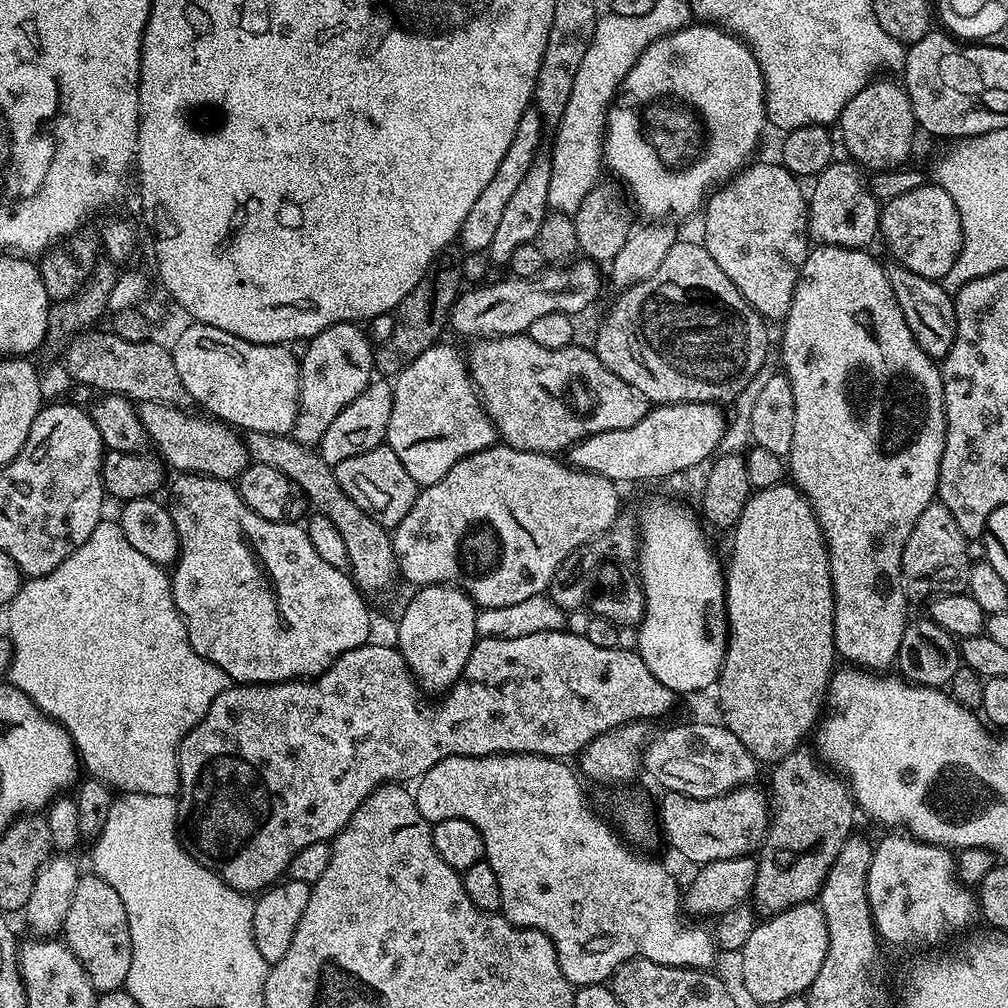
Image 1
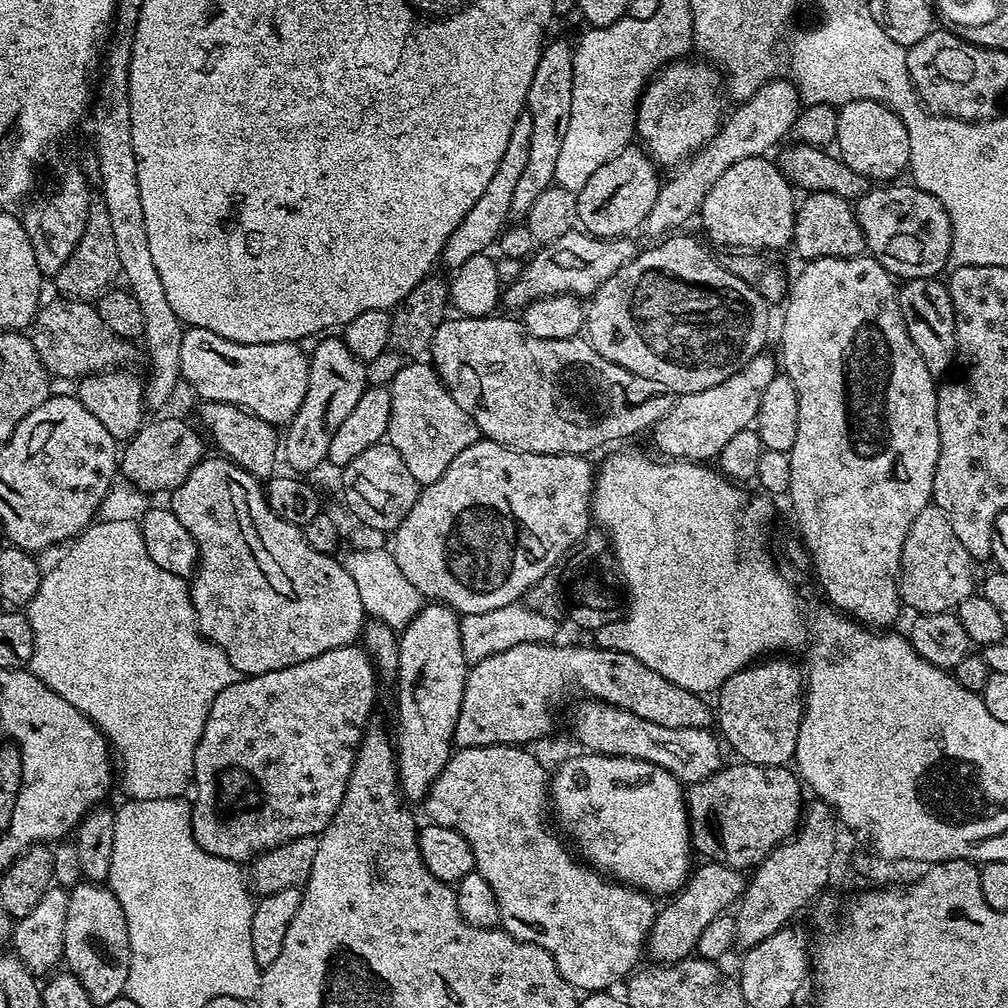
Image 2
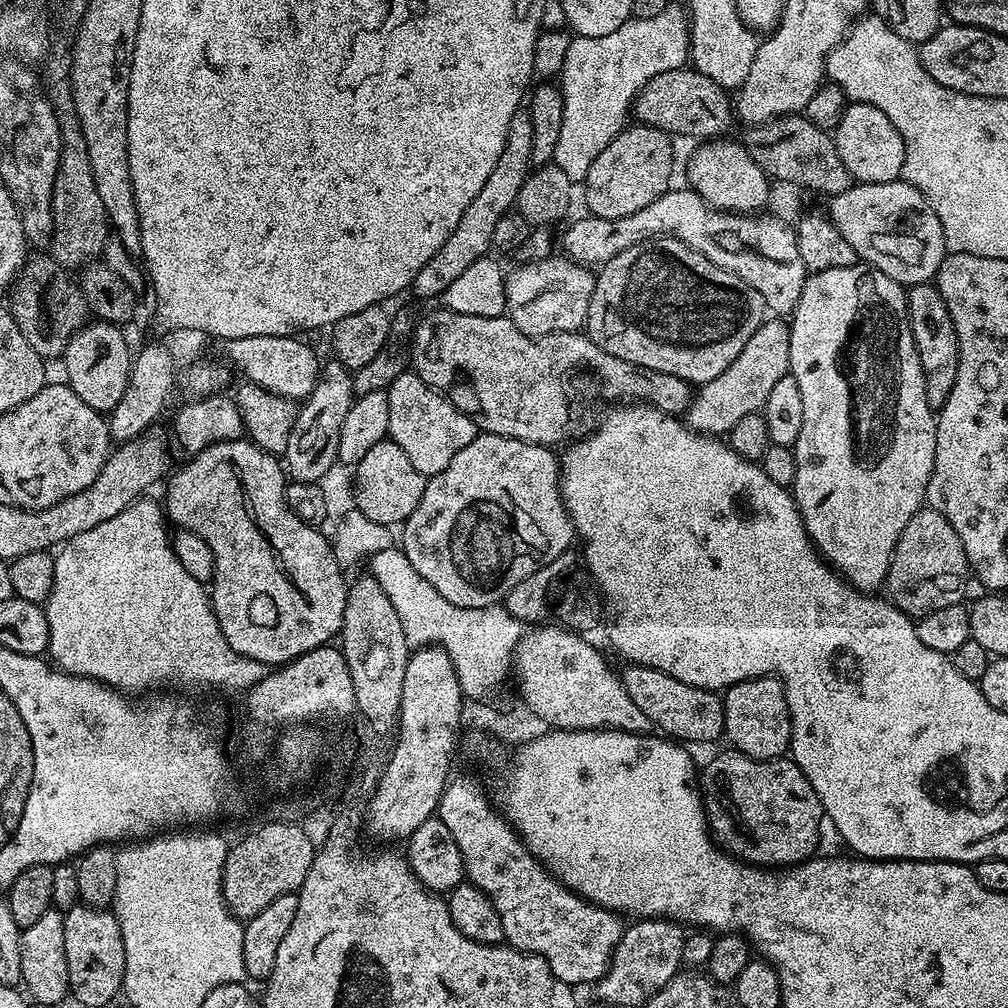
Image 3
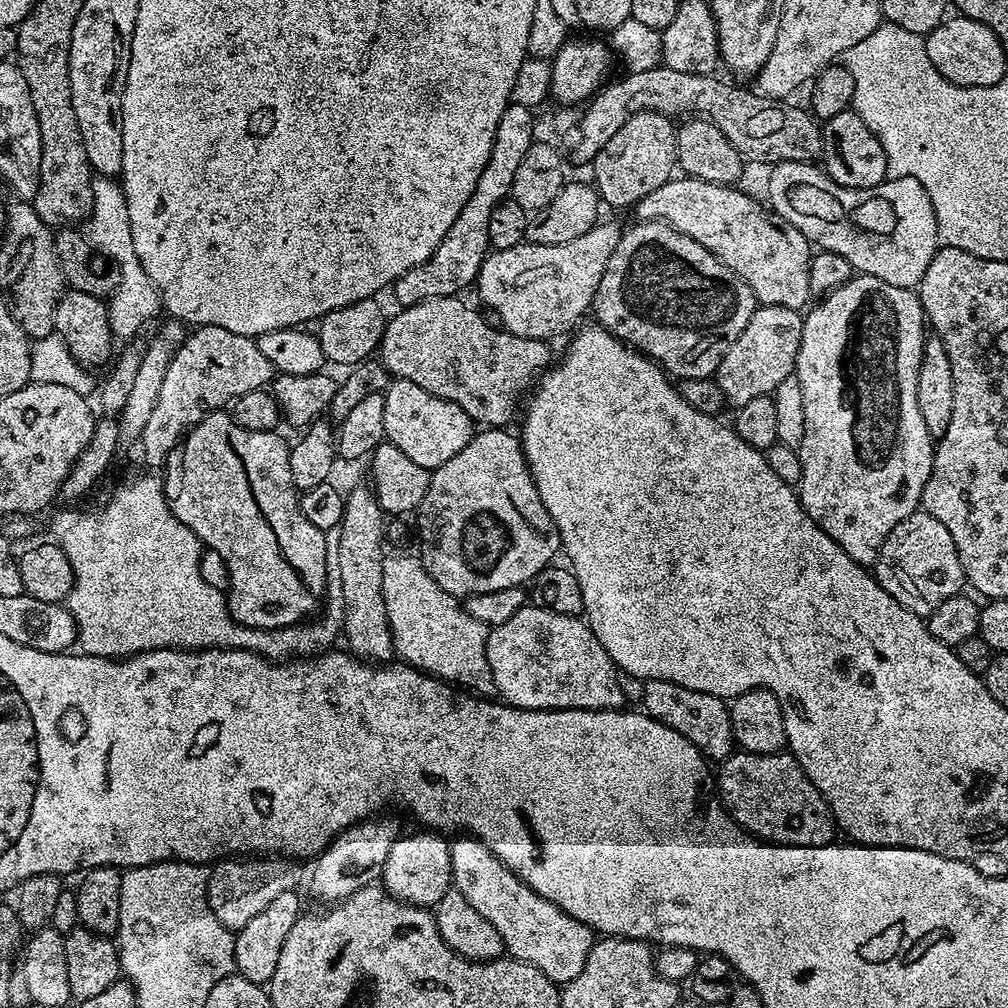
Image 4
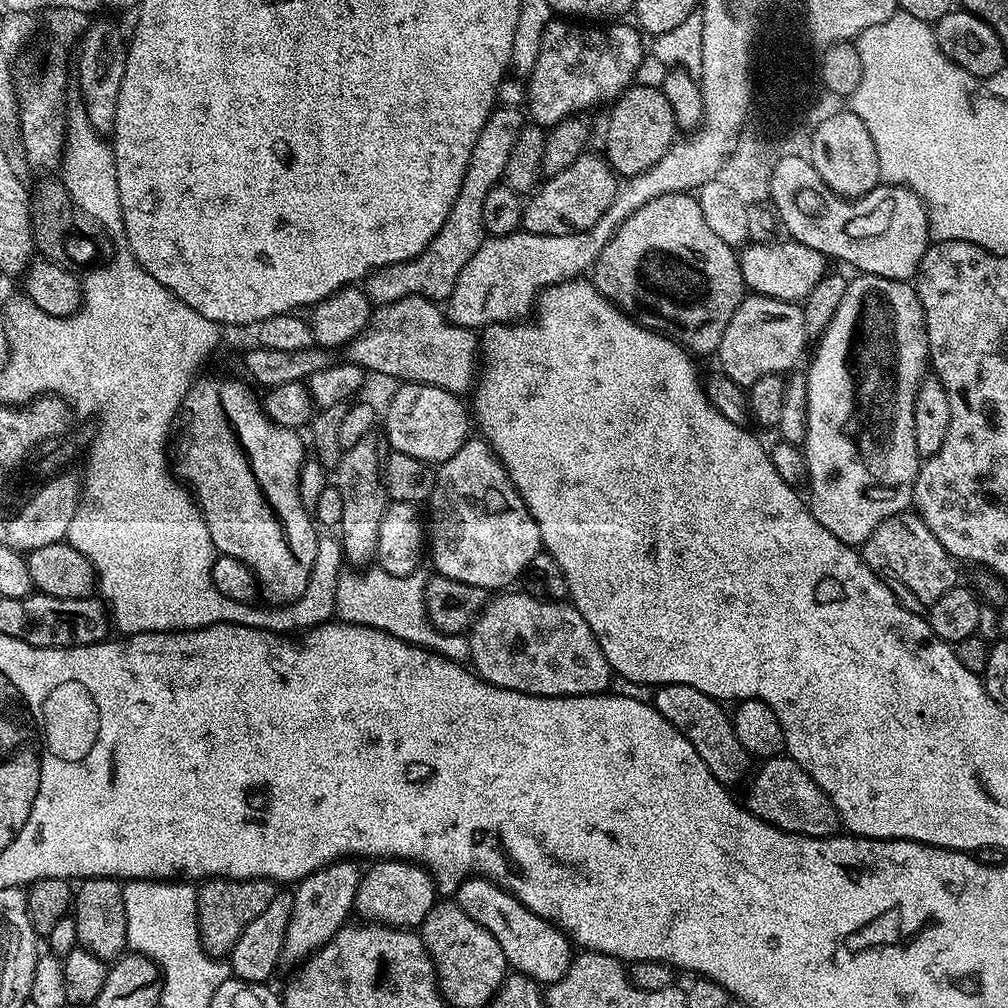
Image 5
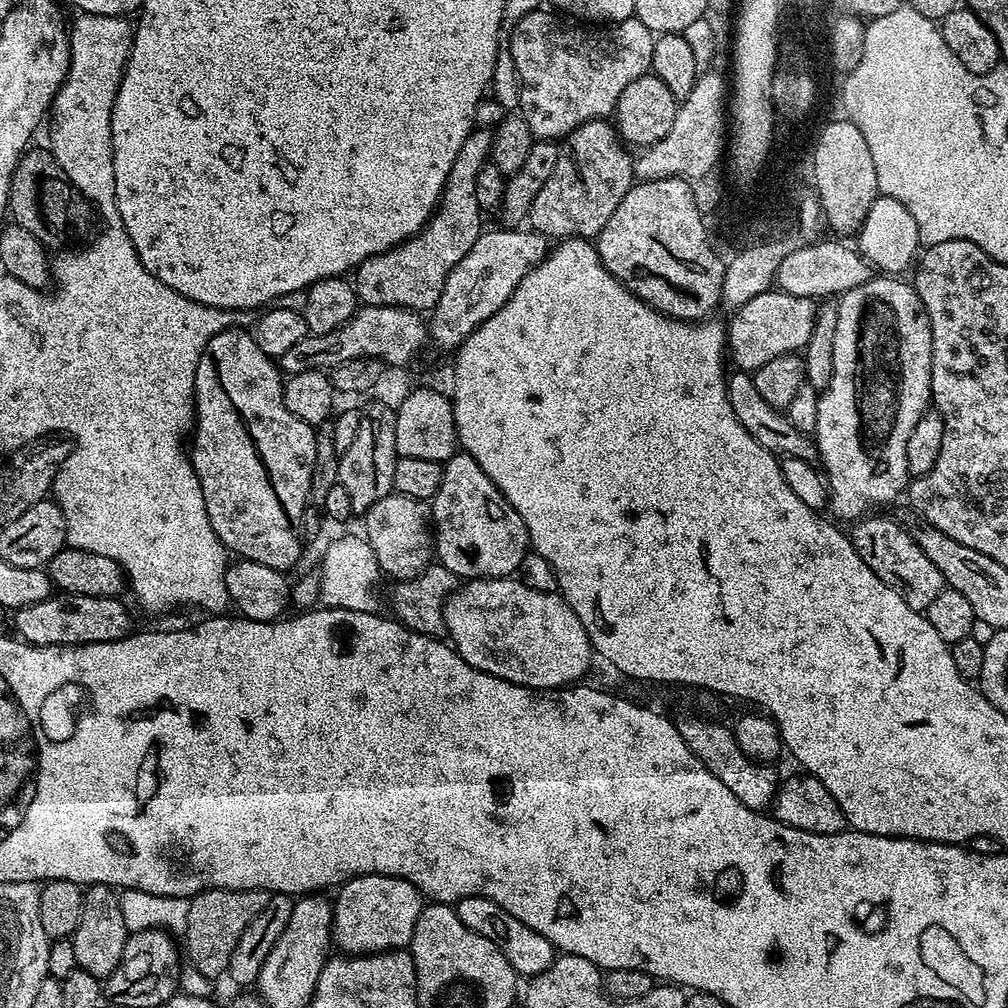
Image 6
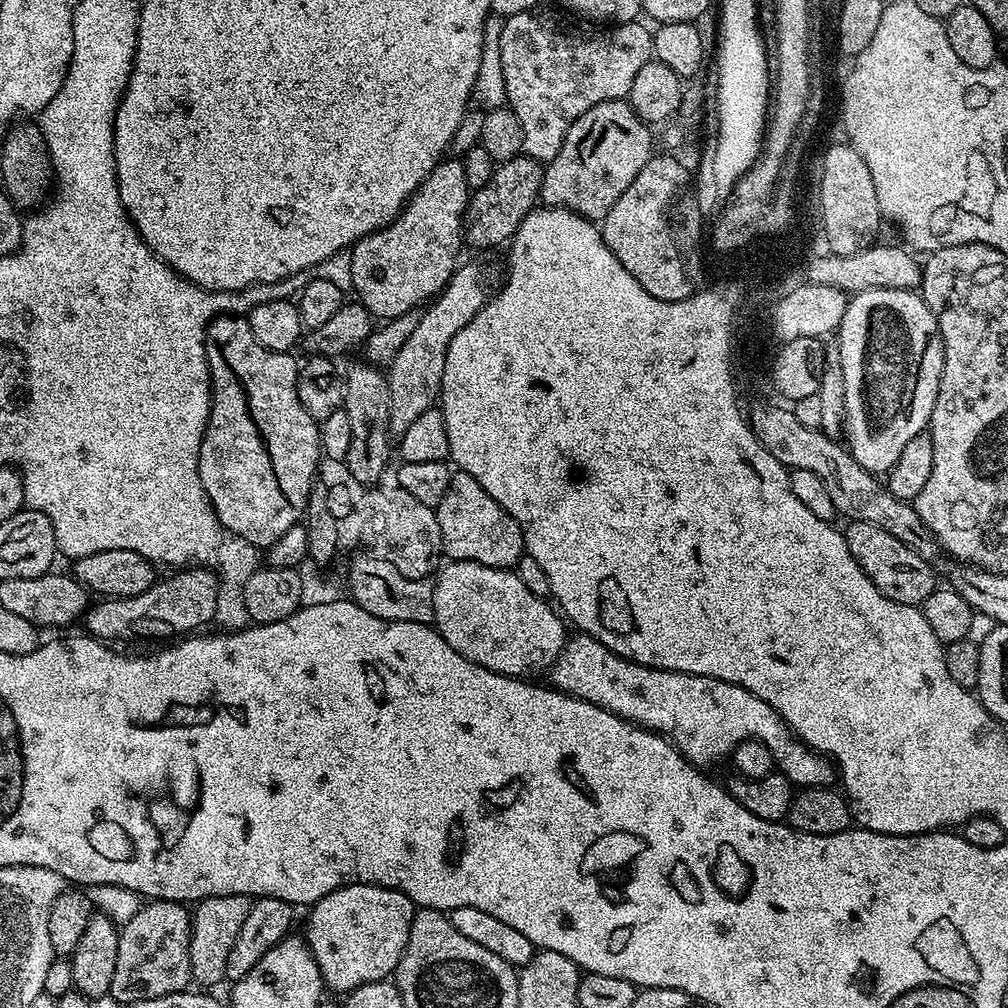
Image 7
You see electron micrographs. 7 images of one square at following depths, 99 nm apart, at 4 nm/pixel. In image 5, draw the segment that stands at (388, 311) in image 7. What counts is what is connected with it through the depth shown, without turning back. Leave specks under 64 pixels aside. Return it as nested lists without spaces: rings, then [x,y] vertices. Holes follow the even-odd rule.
[[[495,107],[488,115],[486,126],[482,126],[482,134],[478,134],[478,142],[474,142],[474,154],[470,166],[466,170],[466,178],[462,182],[462,190],[450,210],[450,218],[442,222],[442,230],[414,258],[406,262],[391,264],[378,268],[366,280],[366,291],[373,305],[393,304],[407,296],[425,296],[427,300],[447,301],[458,282],[458,274],[462,274],[462,266],[474,258],[478,246],[486,238],[482,226],[482,206],[486,206],[486,194],[501,183],[509,161],[510,152],[518,142],[520,132],[526,125],[526,116],[520,108]]]

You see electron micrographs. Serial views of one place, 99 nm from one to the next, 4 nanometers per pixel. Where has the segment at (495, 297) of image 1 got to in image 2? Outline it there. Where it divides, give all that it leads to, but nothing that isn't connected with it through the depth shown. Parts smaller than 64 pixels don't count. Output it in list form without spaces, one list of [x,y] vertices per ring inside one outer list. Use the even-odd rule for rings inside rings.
[[[583,230],[562,234],[560,238],[537,247],[520,271],[519,278],[503,289],[503,303],[523,310],[543,296],[591,297],[602,286],[602,282],[606,282],[606,278],[618,274],[618,270],[622,270],[626,262],[634,259],[638,245],[632,239],[631,235],[626,235],[604,240]]]

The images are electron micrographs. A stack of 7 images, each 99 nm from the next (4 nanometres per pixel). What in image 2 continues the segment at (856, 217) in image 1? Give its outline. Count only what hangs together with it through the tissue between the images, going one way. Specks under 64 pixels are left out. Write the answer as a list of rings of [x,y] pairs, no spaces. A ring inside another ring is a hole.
[[[809,192],[799,201],[791,245],[807,262],[818,258],[854,258],[866,252],[864,227],[856,218],[853,201],[829,192]]]

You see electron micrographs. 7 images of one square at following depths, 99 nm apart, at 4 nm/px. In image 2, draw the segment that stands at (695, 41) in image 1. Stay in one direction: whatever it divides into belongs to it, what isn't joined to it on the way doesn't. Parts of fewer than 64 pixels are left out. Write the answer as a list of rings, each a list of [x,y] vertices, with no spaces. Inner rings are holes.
[[[685,58],[661,68],[648,81],[636,105],[636,136],[657,165],[676,166],[687,161],[720,131],[722,76],[711,63],[700,63],[704,64]]]

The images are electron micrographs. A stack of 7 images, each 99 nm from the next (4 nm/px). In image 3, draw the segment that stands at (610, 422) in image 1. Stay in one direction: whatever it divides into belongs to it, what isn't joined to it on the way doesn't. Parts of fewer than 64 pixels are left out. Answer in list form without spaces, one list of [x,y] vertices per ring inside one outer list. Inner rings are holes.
[[[445,306],[438,308],[437,312],[418,320],[411,333],[411,371],[431,388],[445,393],[455,408],[472,417],[481,433],[498,434],[527,444],[557,446],[571,441],[577,435],[575,432],[580,424],[576,419],[580,411],[584,404],[592,404],[595,400],[653,404],[658,410],[677,418],[683,417],[692,404],[694,388],[688,381],[674,374],[650,372],[636,368],[630,362],[622,362],[622,358],[614,358],[603,352],[583,331],[527,336],[504,314],[498,317],[474,317],[472,314],[452,312]]]

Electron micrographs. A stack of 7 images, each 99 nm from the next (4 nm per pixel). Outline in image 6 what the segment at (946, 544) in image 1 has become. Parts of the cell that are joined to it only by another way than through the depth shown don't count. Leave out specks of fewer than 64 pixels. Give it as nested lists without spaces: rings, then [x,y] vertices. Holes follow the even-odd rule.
[[[869,514],[851,525],[850,539],[854,550],[890,586],[899,594],[911,608],[926,610],[934,598],[938,598],[940,591],[946,586],[938,566],[922,554],[922,546],[914,542],[914,538],[909,534],[907,528],[899,519],[891,520],[888,516],[876,516],[880,514]]]

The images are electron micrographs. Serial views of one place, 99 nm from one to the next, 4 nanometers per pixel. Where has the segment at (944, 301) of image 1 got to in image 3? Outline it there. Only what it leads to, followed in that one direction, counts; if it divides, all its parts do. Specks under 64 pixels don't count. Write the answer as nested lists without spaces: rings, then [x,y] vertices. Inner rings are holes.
[[[935,283],[911,285],[906,295],[910,330],[926,382],[926,402],[932,409],[939,410],[946,402],[946,398],[950,398],[950,390],[954,390],[954,382],[958,378],[960,351],[954,322],[950,318],[950,310],[946,310],[946,302],[942,302],[942,294]]]

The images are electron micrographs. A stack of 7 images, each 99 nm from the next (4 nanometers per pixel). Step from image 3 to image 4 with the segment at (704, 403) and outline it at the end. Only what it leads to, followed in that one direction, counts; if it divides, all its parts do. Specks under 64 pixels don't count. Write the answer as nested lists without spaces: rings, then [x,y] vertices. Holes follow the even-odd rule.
[[[769,304],[756,307],[754,314],[750,314],[750,322],[746,322],[742,334],[734,338],[734,346],[726,350],[726,358],[722,358],[714,377],[725,401],[729,405],[739,406],[750,402],[750,398],[769,395],[778,386],[778,382],[793,375],[803,329],[801,313],[795,308]]]

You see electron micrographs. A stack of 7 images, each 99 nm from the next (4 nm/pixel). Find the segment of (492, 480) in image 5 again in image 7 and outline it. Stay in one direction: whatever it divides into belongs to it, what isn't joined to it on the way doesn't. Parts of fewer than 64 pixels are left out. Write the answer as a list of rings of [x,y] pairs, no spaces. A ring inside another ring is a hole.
[[[453,471],[450,490],[446,490],[446,498],[435,509],[438,527],[441,530],[441,546],[443,555],[449,561],[469,560],[482,566],[515,569],[520,557],[525,555],[524,535],[514,518],[470,474]]]

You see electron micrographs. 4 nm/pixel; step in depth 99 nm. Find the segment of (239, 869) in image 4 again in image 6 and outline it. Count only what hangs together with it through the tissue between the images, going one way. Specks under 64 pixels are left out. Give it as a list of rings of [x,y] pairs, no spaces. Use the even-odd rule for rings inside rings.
[[[208,888],[191,897],[188,900],[186,930],[182,933],[182,948],[190,967],[198,970],[198,974],[202,974],[209,982],[216,982],[219,976],[223,977],[230,966],[230,957],[238,946],[238,938],[242,938],[246,926],[250,926],[250,922],[262,914],[268,898],[269,893],[262,890],[221,888]]]

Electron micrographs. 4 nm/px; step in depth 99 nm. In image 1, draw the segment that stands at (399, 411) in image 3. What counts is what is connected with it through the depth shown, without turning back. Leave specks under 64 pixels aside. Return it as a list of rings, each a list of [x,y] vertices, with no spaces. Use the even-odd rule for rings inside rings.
[[[437,342],[422,354],[418,354],[418,358],[410,362],[410,366],[396,373],[392,384],[394,406],[390,410],[386,443],[394,450],[394,454],[398,454],[398,458],[402,458],[402,466],[406,466],[410,478],[414,478],[417,486],[427,486],[446,478],[449,470],[463,456],[478,454],[478,450],[491,448],[498,440],[496,426],[481,404],[476,385],[468,375],[465,357],[458,349],[444,343]]]

